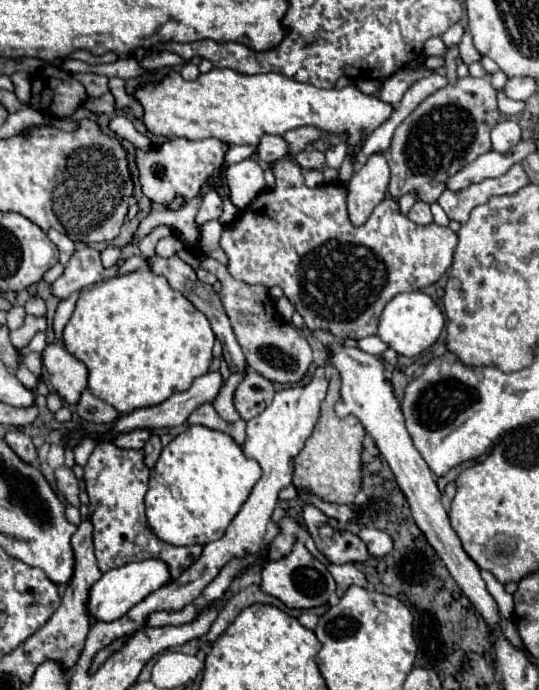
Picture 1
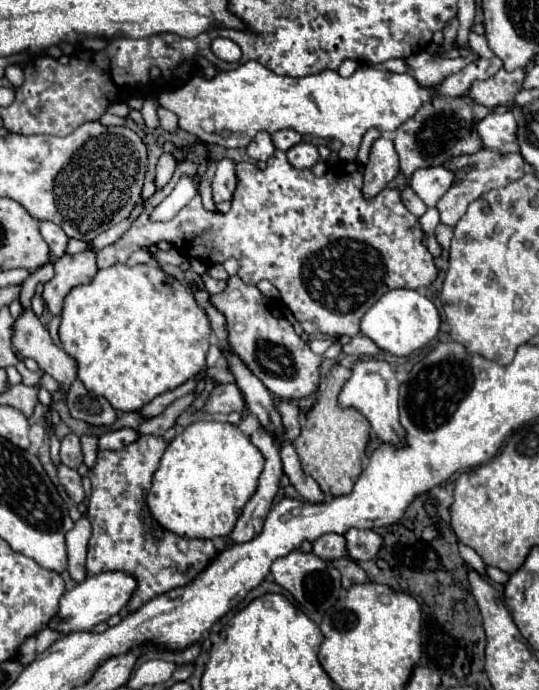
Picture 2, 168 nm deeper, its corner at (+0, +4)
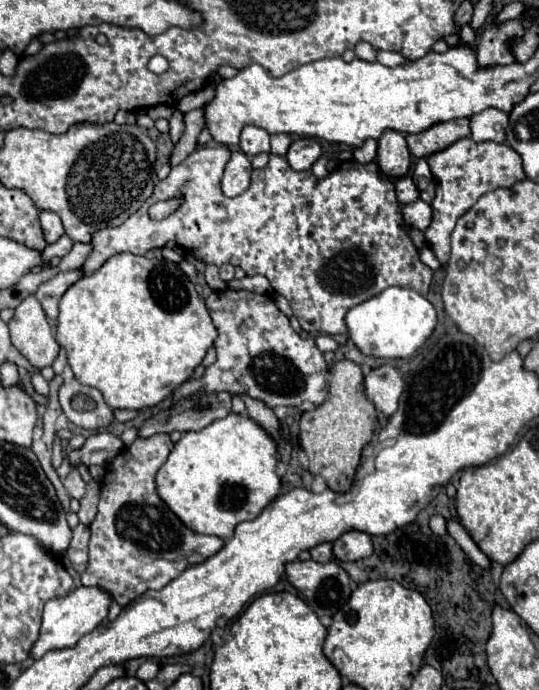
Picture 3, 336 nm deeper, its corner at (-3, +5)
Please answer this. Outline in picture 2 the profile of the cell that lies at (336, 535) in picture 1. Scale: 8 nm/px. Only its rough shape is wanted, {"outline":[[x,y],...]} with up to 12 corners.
{"outline":[[324,534],[314,542],[322,560],[346,556],[346,540],[340,534]]}

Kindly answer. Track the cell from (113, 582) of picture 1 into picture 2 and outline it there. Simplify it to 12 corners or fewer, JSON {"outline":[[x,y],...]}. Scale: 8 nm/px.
{"outline":[[90,576],[62,596],[48,628],[64,636],[120,614],[136,580]]}

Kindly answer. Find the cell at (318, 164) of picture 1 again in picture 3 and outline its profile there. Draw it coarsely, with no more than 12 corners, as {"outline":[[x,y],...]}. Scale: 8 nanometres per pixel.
{"outline":[[299,137],[287,151],[295,171],[311,169],[321,157],[321,145]]}

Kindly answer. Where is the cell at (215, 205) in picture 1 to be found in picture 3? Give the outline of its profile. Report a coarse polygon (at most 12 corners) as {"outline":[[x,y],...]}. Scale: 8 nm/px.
{"outline":[[231,153],[221,179],[225,197],[249,187],[251,163],[245,153]]}

